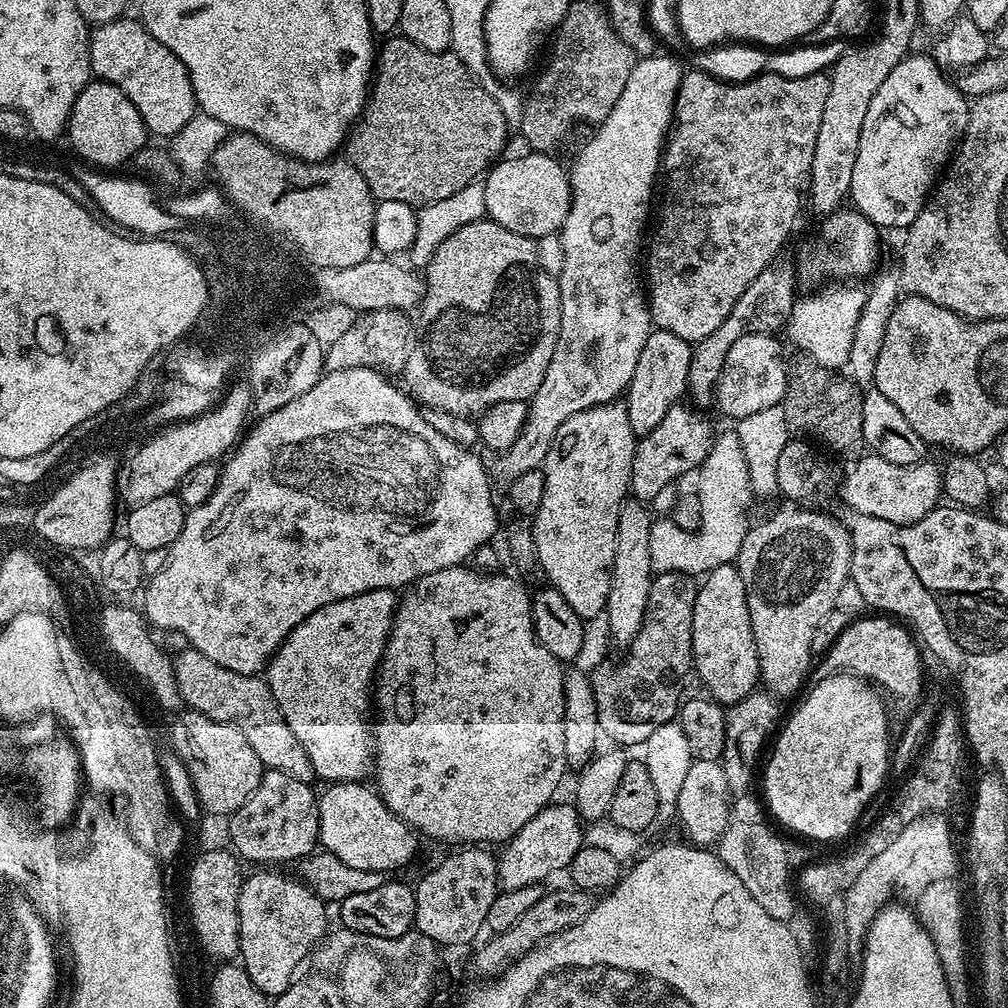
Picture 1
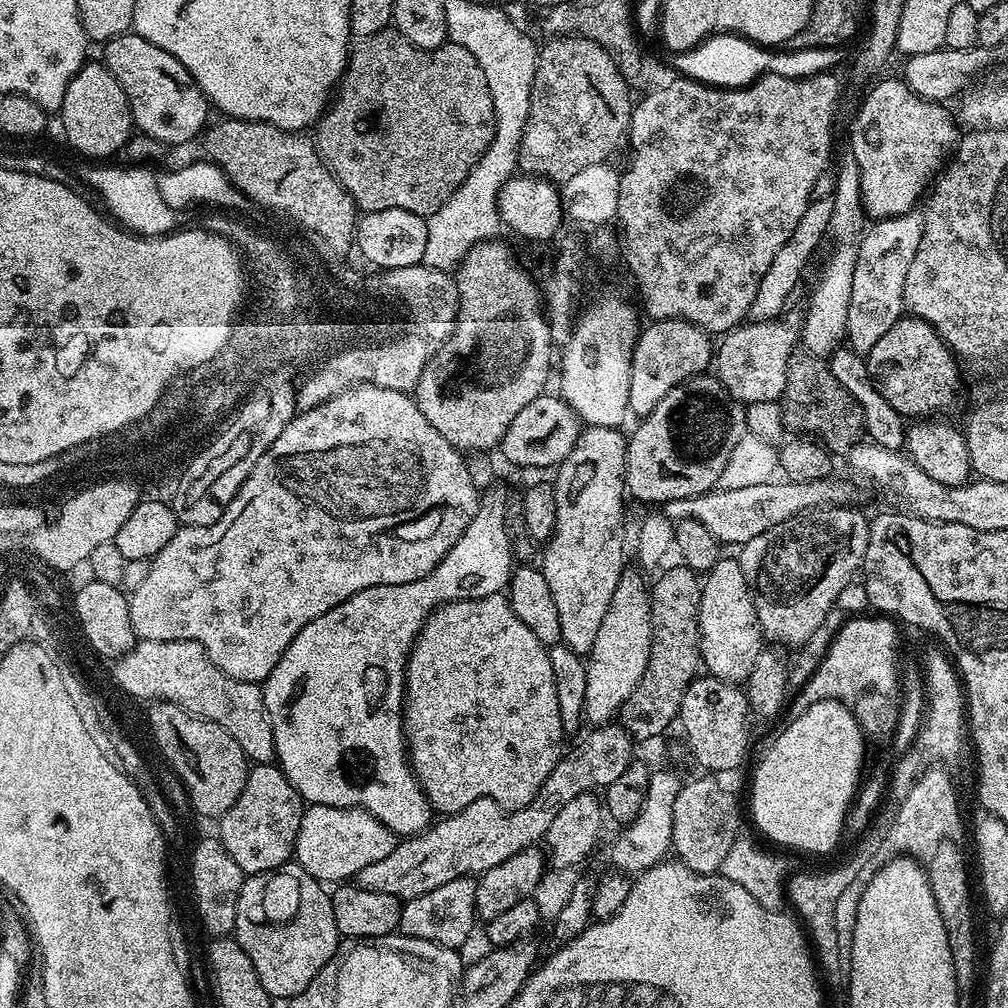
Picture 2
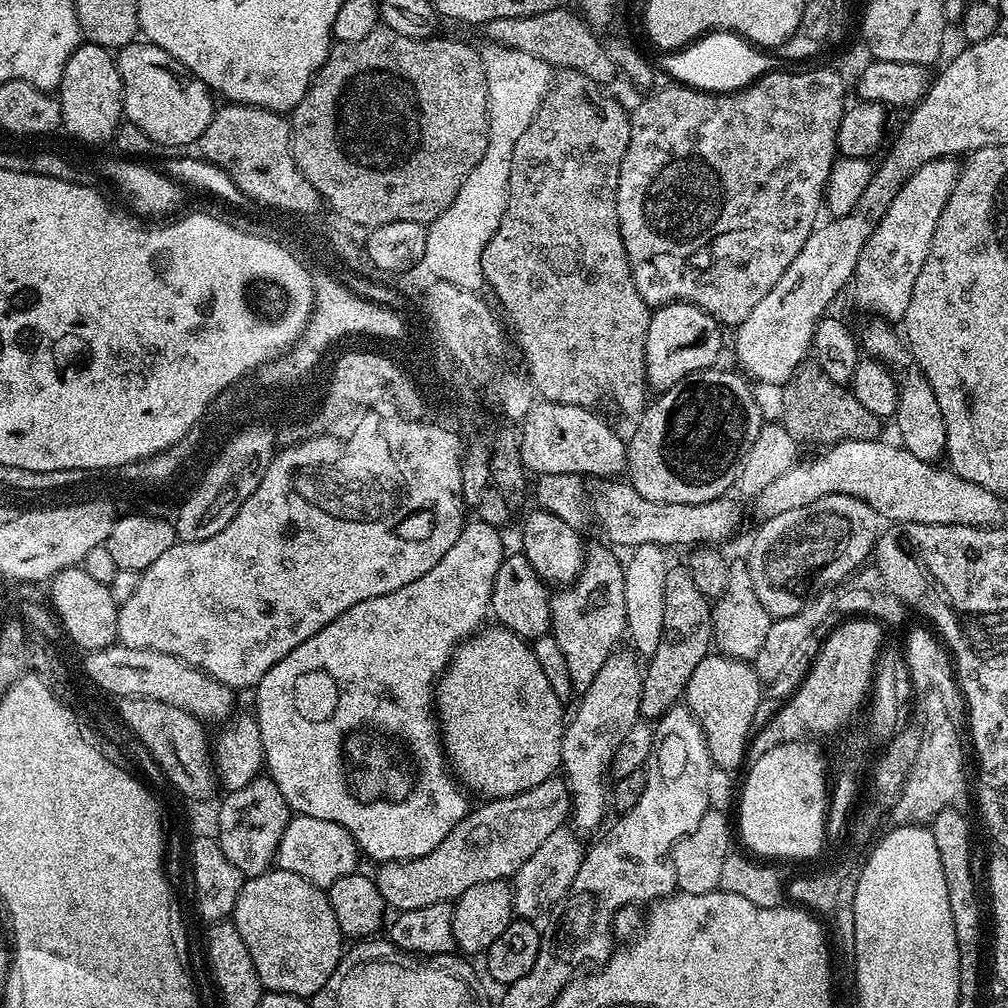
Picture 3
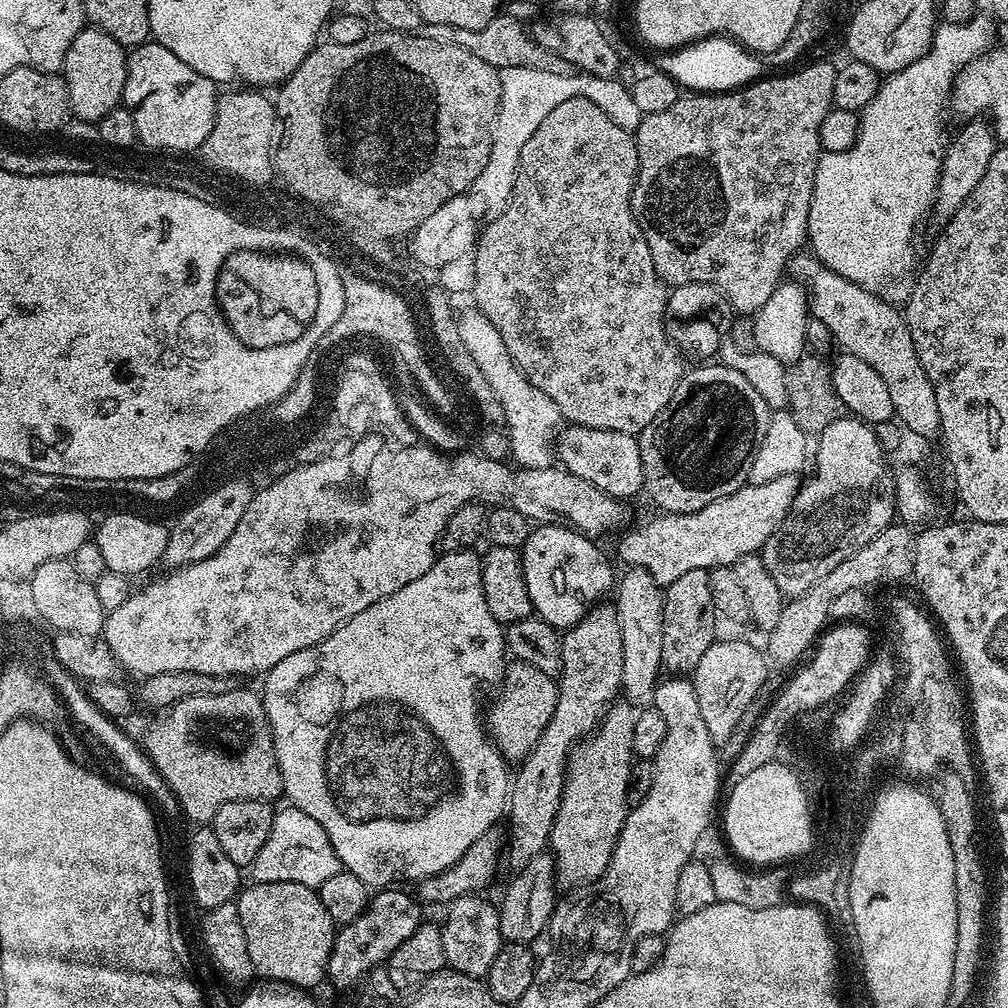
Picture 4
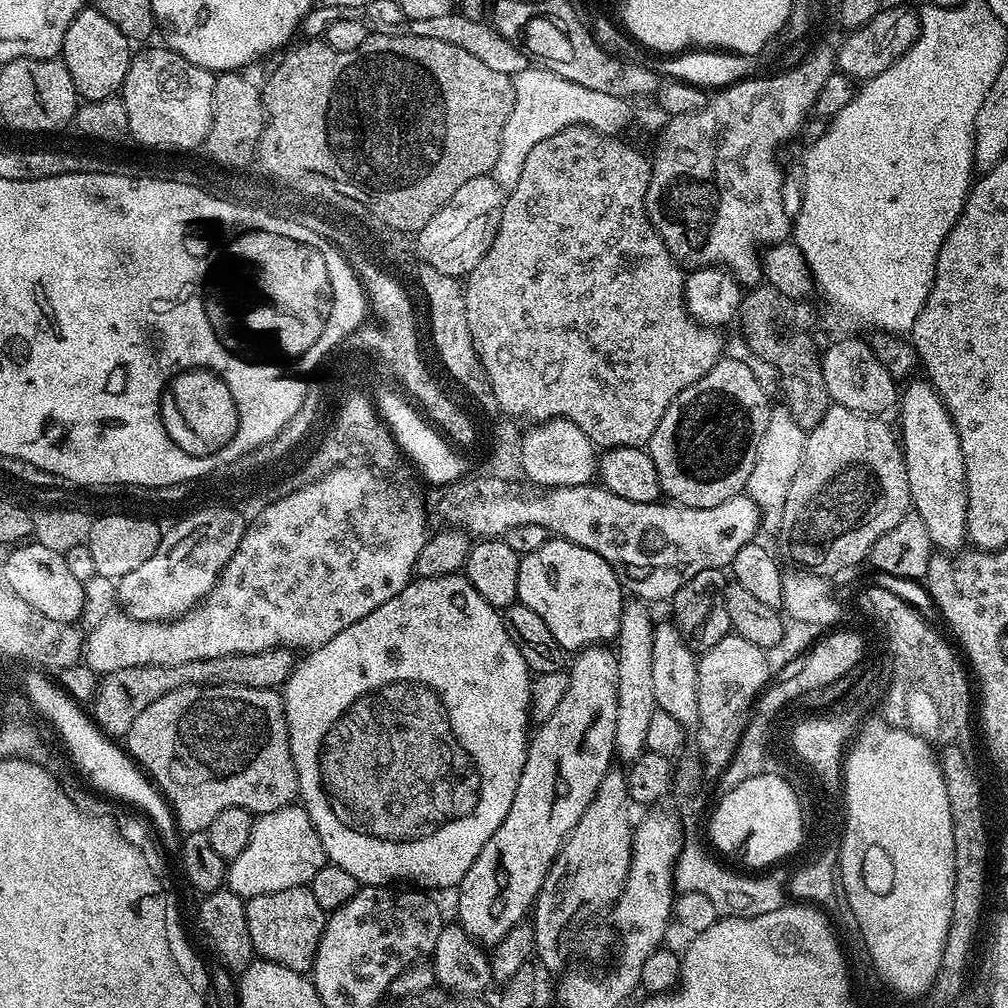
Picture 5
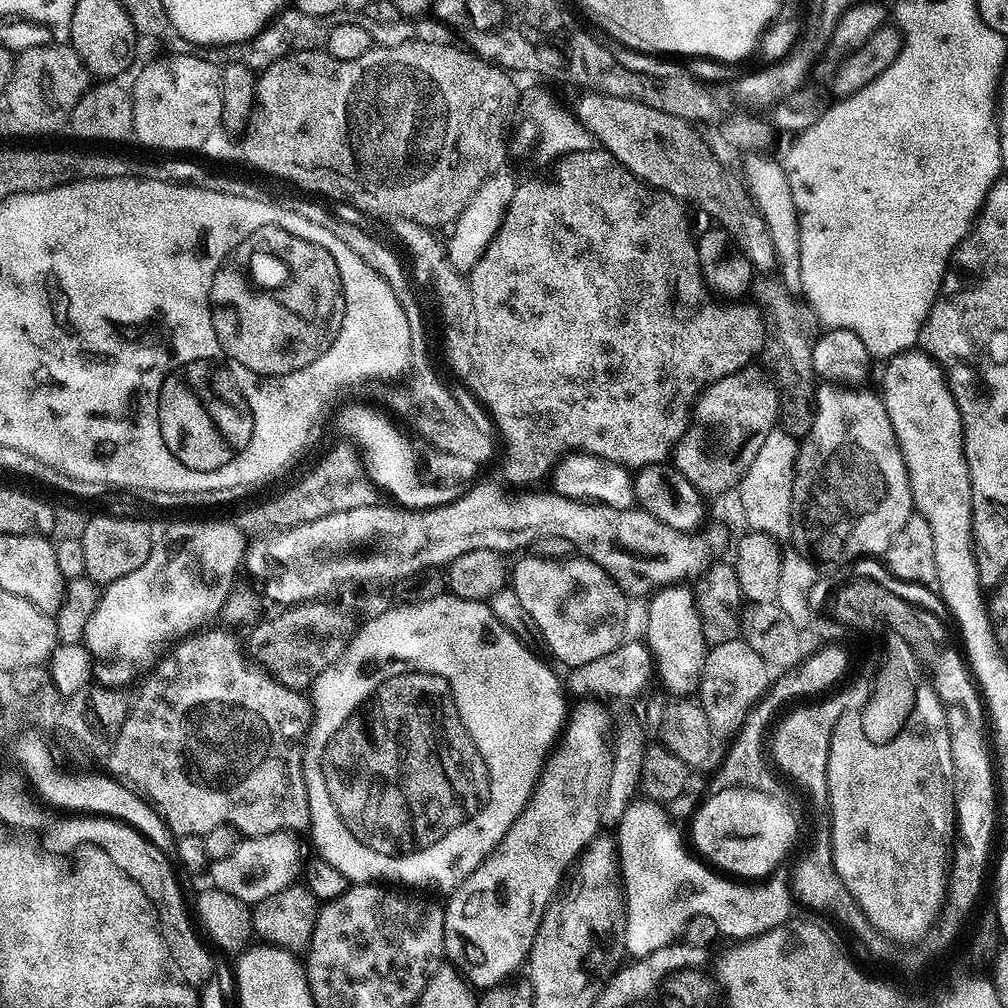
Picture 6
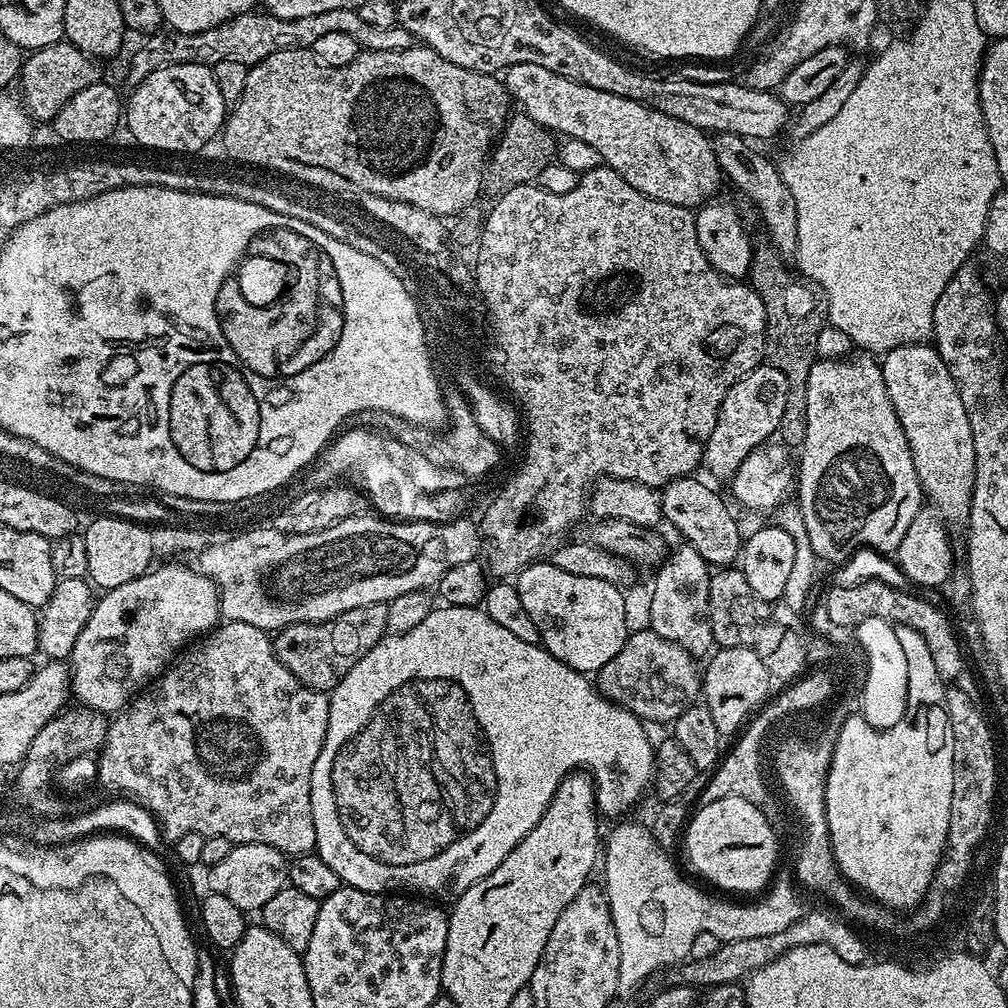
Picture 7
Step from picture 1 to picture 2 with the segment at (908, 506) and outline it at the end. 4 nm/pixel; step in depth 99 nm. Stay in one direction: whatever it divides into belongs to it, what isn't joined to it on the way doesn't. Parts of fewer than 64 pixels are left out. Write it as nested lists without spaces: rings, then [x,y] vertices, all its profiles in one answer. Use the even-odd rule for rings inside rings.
[[[784,478],[781,481],[781,484],[769,482],[758,486],[741,486],[738,490],[720,488],[685,500],[672,500],[666,505],[666,515],[673,522],[700,520],[721,545],[743,546],[750,542],[750,538],[758,538],[758,534],[778,526],[778,522],[786,522],[802,512],[810,512],[821,506],[848,506],[855,501],[852,499],[856,496],[856,488],[848,480],[817,478],[798,482]]]

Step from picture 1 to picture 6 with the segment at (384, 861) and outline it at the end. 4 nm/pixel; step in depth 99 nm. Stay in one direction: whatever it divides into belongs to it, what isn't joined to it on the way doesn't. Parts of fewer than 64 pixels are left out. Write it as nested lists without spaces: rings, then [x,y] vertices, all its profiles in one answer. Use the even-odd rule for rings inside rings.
[[[288,830],[241,839],[239,846],[226,854],[226,858],[211,861],[211,887],[234,894],[234,898],[249,906],[262,902],[262,898],[270,898],[270,894],[278,894],[278,890],[289,888],[297,883],[302,872],[300,844],[296,840],[299,839]]]

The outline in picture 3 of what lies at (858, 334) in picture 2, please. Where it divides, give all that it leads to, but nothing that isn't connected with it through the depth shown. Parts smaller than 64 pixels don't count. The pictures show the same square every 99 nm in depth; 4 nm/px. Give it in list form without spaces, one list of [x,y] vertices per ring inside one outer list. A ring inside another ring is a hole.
[[[941,158],[926,162],[921,168],[916,169],[911,178],[898,190],[886,214],[882,214],[882,218],[876,223],[867,242],[862,246],[854,277],[856,304],[860,308],[869,308],[876,315],[873,317],[887,318],[892,322],[903,321],[906,306],[910,306],[910,294],[914,294],[914,282],[918,282],[918,273],[922,271],[922,266],[930,254],[930,242],[934,238],[938,218],[942,218],[942,210],[954,190],[961,167],[959,159]]]

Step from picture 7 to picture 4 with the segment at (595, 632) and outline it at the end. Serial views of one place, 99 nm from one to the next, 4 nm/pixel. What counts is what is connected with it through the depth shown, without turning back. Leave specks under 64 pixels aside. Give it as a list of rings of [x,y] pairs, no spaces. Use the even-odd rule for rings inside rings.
[[[537,523],[524,542],[520,561],[526,578],[526,590],[530,594],[532,611],[557,630],[574,627],[590,611],[593,604],[603,601],[607,597],[604,595],[608,591],[613,591],[612,568],[608,565],[603,550],[596,544],[599,543],[593,537],[585,536],[584,533],[561,523]]]

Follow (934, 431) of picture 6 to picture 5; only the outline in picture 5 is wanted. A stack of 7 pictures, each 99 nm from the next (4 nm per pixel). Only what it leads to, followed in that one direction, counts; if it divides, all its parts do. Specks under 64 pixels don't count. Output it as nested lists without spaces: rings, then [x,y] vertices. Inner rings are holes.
[[[911,379],[905,390],[903,387],[898,402],[902,426],[900,440],[907,462],[907,481],[910,482],[913,509],[926,523],[933,547],[952,554],[959,551],[967,539],[968,487],[965,459],[962,458],[961,440],[948,408],[929,381],[916,379]]]

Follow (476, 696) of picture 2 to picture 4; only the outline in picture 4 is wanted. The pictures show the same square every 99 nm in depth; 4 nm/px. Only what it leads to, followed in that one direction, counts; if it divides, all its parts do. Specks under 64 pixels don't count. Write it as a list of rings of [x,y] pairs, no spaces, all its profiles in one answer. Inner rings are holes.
[[[513,659],[505,667],[498,688],[500,693],[496,701],[486,708],[487,735],[505,760],[523,762],[534,750],[538,738],[542,738],[542,732],[554,714],[554,706],[558,702],[556,685],[557,681],[553,677],[542,674],[542,670],[534,670],[534,666],[526,666],[521,660]]]

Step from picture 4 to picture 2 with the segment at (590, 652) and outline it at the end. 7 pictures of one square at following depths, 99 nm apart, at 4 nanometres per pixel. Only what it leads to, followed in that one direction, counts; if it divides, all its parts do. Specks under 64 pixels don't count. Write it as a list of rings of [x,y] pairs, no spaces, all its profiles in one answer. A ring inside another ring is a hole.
[[[585,427],[580,433],[578,442],[574,450],[555,469],[556,484],[554,491],[556,493],[556,525],[552,531],[552,537],[543,545],[544,564],[542,571],[547,584],[550,585],[550,594],[554,594],[554,602],[558,605],[558,619],[562,622],[562,641],[570,646],[570,650],[587,654],[592,651],[594,638],[598,634],[598,628],[602,626],[602,620],[610,610],[610,598],[614,598],[614,590],[620,581],[620,575],[624,572],[626,561],[624,561],[624,500],[626,501],[626,485],[624,475],[626,474],[626,454],[628,453],[628,441],[625,433],[619,428],[594,428]]]

